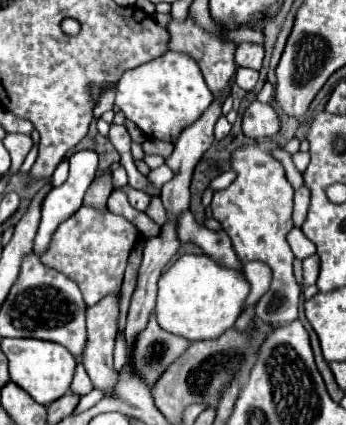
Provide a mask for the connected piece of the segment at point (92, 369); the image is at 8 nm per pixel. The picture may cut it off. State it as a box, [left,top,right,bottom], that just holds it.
[79,293,121,397]

